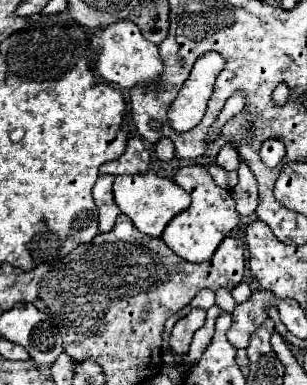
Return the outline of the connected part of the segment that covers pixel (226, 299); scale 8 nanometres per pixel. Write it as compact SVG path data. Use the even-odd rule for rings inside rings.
M221 287L215 295L217 295L217 305L219 305L223 311L233 313L233 309L235 309L235 305L237 305L235 299L233 299L233 295L231 295L227 289L223 289L223 287Z

